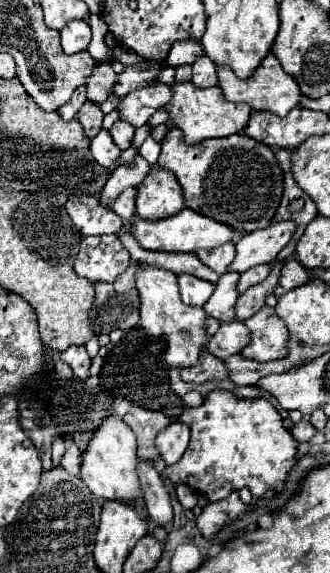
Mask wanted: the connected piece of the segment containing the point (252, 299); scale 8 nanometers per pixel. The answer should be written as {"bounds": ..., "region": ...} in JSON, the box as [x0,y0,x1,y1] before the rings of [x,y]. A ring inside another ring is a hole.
{"bounds":[237,261,287,321],"region":[[[281,261],[281,263],[275,263],[271,267],[271,273],[269,277],[259,283],[259,285],[253,285],[251,289],[247,289],[241,297],[239,297],[239,303],[237,303],[237,319],[239,321],[245,321],[247,317],[255,315],[263,305],[265,305],[265,297],[267,295],[273,295],[277,283],[279,283],[279,277],[281,277],[281,269],[287,261]]]}

